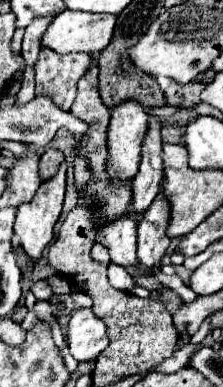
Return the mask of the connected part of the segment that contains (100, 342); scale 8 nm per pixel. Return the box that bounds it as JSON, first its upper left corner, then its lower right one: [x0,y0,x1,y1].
[67,309,109,361]

